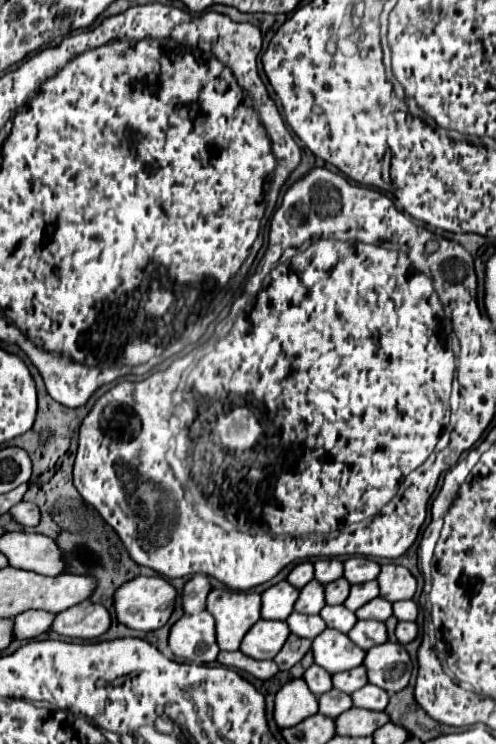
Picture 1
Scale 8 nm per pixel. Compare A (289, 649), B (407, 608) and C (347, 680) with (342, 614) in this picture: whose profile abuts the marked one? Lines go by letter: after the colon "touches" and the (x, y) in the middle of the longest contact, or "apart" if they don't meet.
A: apart
B: apart
C: apart

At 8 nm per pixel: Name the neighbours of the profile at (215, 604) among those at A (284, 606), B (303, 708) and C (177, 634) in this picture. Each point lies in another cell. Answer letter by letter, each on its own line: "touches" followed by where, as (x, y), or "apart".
A: touches (260, 606)
B: apart
C: touches (214, 629)

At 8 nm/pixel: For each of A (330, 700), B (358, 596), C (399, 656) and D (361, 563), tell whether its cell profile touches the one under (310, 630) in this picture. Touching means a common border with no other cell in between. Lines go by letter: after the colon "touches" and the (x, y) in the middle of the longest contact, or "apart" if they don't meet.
A: apart
B: apart
C: apart
D: apart

